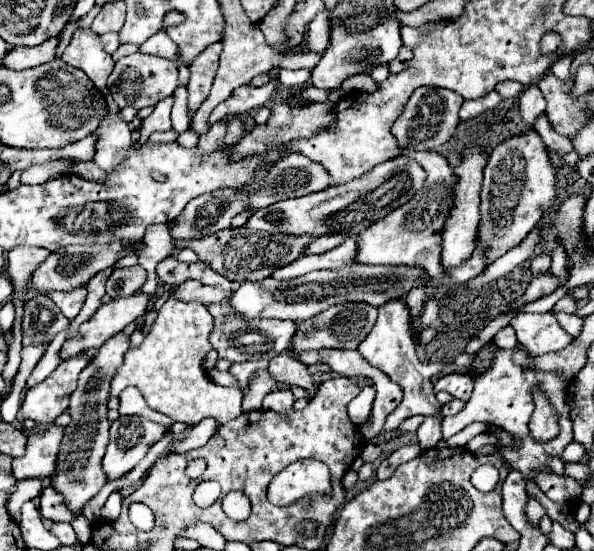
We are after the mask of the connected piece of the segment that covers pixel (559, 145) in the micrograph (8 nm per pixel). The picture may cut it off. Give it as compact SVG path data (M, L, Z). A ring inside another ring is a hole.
M540 117L540 119L536 121L536 129L538 129L542 141L546 143L546 147L548 147L550 151L558 153L560 157L564 157L564 155L568 155L570 151L574 151L572 141L570 141L568 137L562 137L560 133L554 133L554 129L552 129L550 123L546 121L546 117Z

